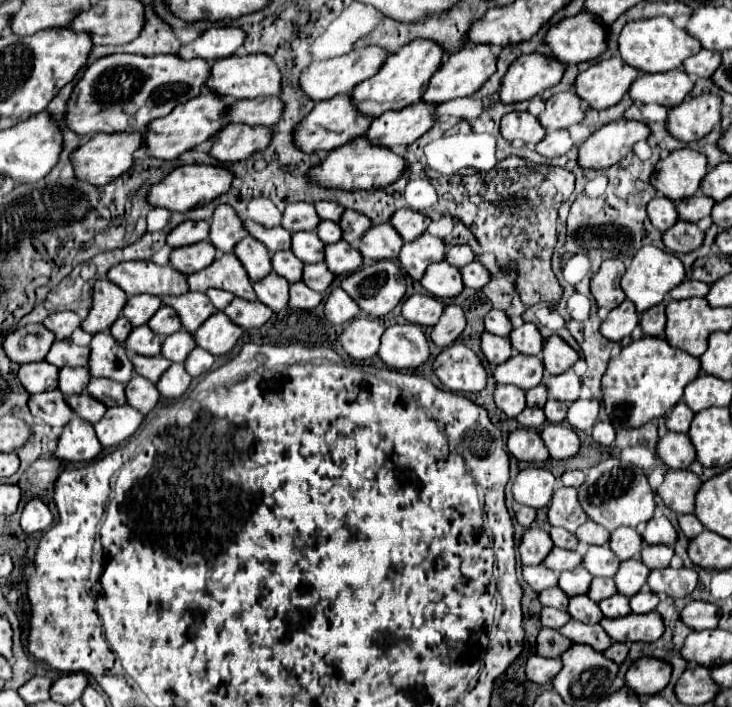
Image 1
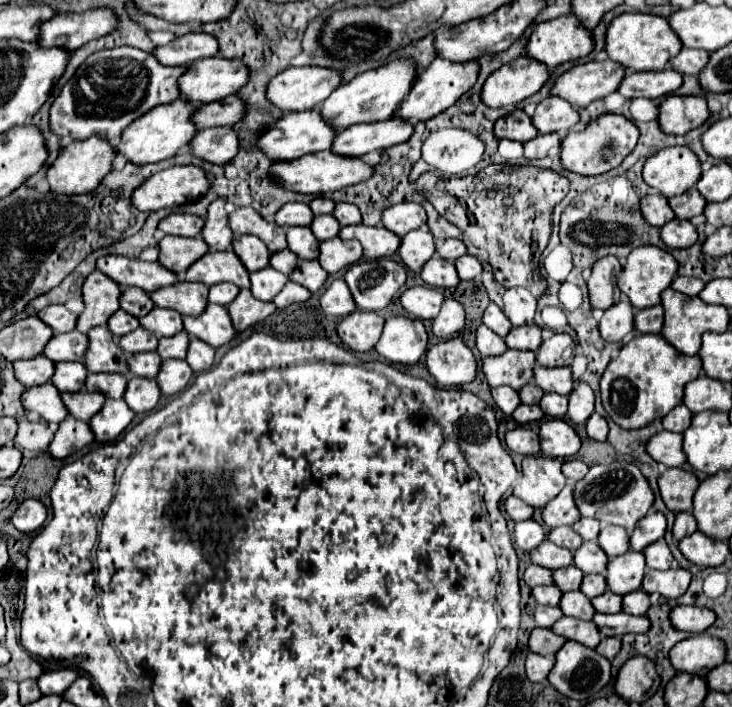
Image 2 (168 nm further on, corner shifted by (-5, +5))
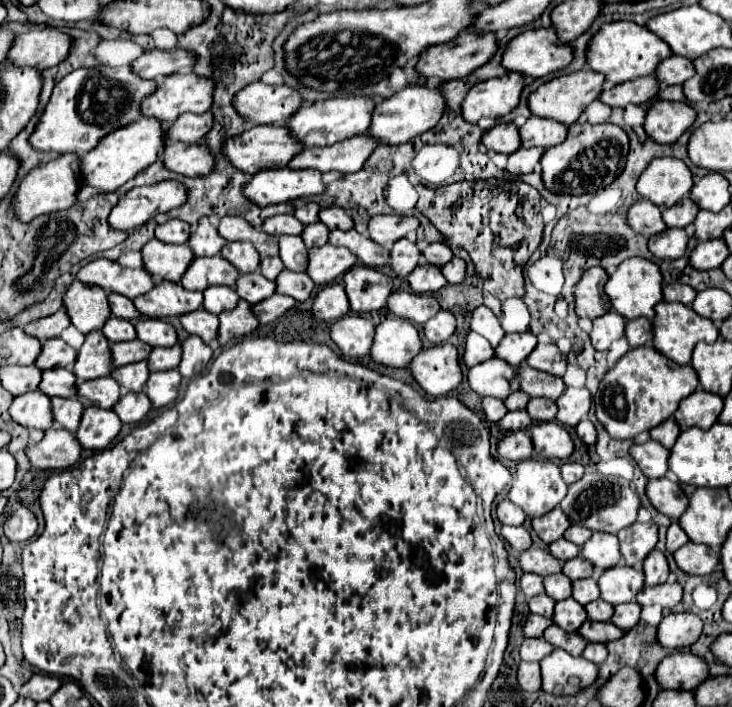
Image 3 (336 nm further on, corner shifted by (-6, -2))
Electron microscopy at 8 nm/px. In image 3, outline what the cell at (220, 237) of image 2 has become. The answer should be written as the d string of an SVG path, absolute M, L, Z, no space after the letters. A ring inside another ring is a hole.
M200 219L198 229L192 233L192 237L188 241L188 245L196 257L218 255L226 243L228 241L224 241L218 235L218 229L210 223L210 219Z

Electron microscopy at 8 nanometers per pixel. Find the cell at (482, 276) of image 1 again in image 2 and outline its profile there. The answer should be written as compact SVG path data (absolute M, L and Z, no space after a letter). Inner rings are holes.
M471 254L457 258L455 268L457 268L457 274L461 280L479 280L481 278L481 262Z

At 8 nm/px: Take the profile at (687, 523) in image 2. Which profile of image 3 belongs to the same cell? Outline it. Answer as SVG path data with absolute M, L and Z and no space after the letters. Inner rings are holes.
M672 523L670 529L668 529L668 541L666 541L666 547L670 553L674 553L676 549L680 549L684 543L688 543L690 539L684 535L680 523Z

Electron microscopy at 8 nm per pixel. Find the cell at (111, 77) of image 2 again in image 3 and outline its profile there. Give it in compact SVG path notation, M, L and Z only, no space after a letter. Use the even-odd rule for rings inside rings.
M130 65L122 67L82 67L66 75L52 91L52 97L30 137L30 143L38 151L56 153L90 153L110 131L126 127L142 117L142 99L154 93L156 81L142 79L130 71Z

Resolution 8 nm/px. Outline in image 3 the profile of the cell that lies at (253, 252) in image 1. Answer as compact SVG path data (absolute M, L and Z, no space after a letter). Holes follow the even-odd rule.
M228 243L222 249L222 257L228 259L240 273L254 273L258 271L260 255L250 247L250 243Z

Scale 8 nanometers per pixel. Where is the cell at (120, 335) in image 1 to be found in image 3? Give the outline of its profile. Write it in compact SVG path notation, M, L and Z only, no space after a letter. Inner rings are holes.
M110 317L106 321L102 333L106 335L108 341L132 341L136 337L136 329L134 329L132 321L118 319L118 317Z

